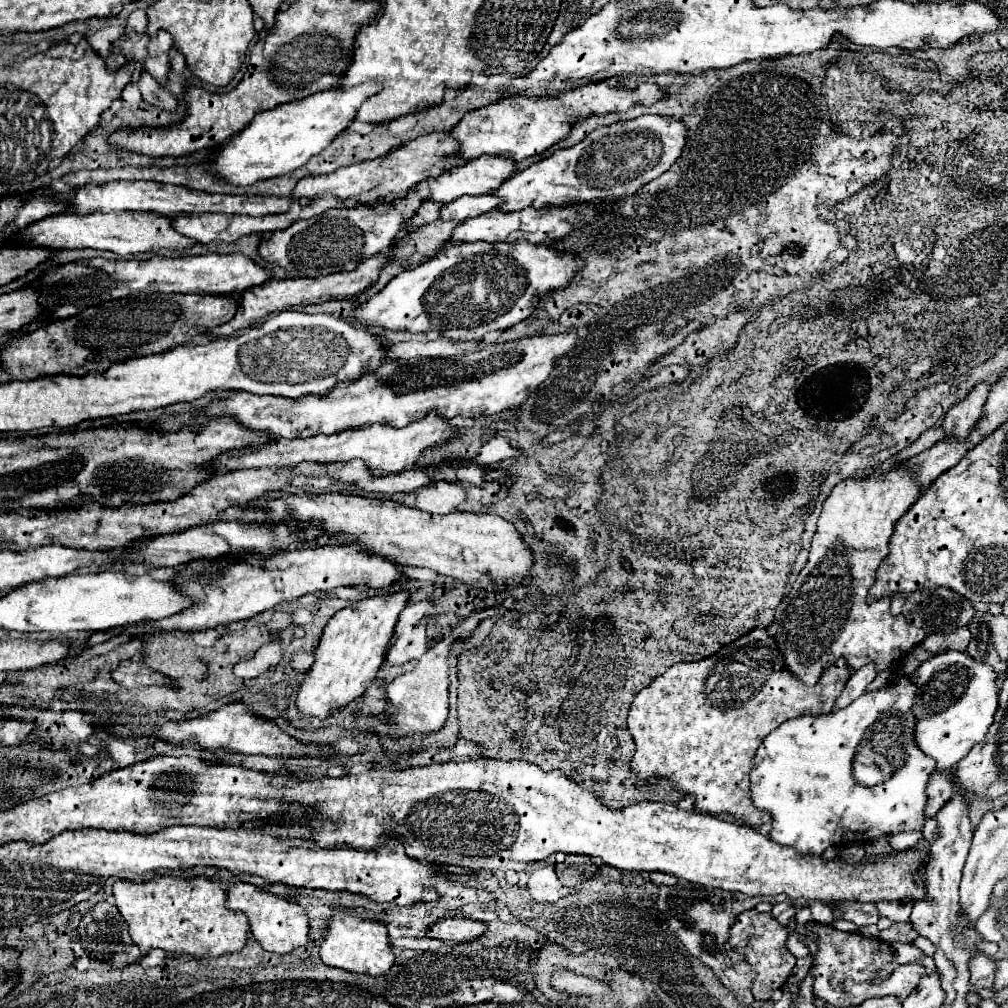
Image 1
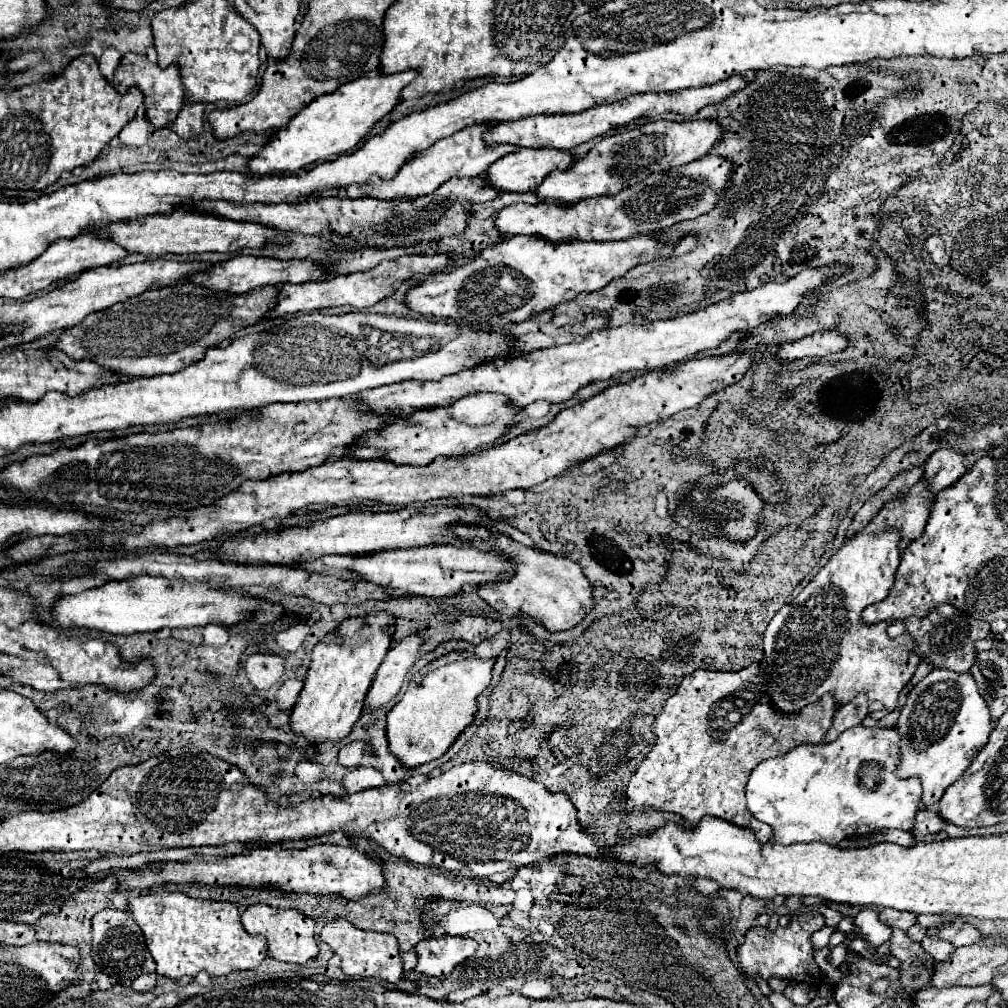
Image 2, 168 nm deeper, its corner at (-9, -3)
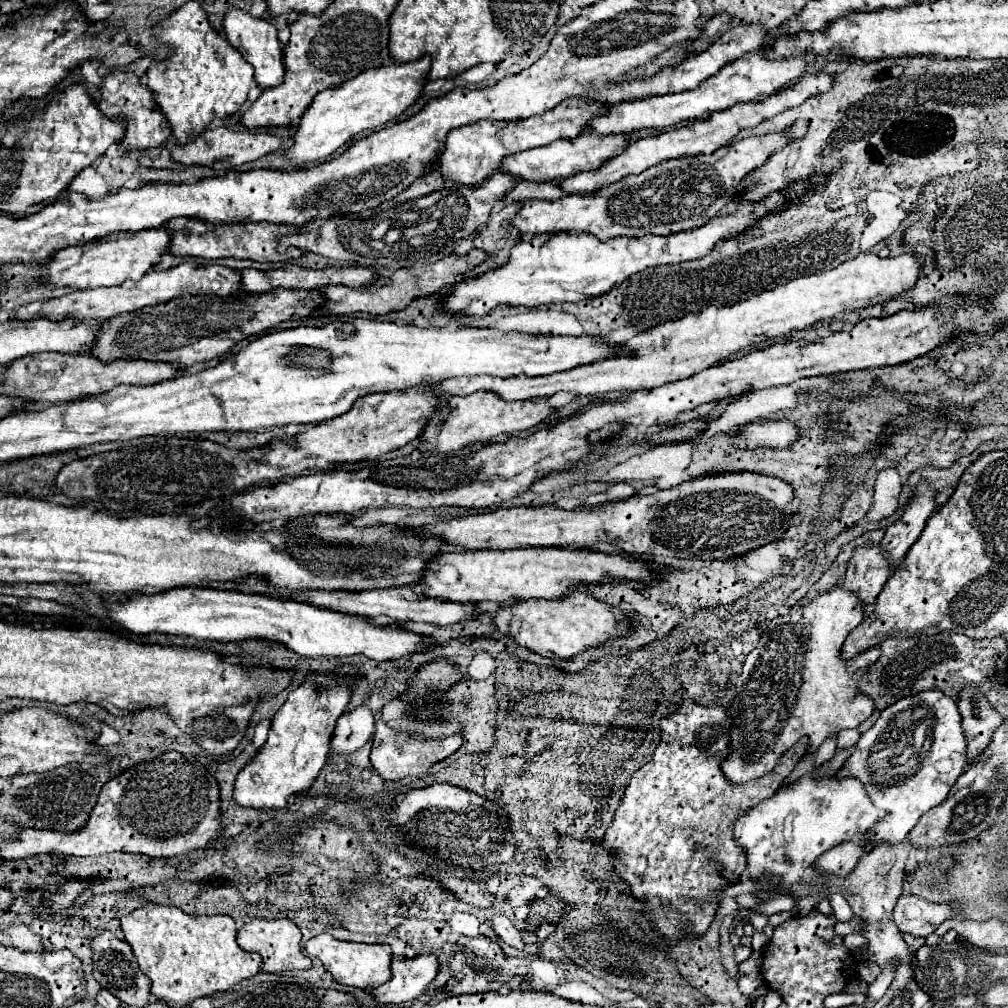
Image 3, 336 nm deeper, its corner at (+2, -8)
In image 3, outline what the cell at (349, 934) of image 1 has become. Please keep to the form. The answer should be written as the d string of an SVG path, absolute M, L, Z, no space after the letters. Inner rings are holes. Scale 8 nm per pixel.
M318 934L304 944L304 950L308 956L318 958L338 984L372 990L372 988L388 982L388 978L390 978L392 950L388 944L352 944L352 942L336 940L330 934Z

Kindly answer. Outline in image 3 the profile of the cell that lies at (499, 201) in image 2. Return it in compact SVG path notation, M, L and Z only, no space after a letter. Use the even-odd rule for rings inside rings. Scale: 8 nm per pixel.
M522 180L506 198L504 202L512 202L512 200L556 200L566 196L566 190L560 190L560 182L530 182L530 180Z

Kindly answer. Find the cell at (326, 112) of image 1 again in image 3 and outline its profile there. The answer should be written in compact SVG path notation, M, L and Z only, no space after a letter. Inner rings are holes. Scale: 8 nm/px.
M422 56L414 62L392 62L390 66L382 66L376 70L364 70L364 74L358 74L356 78L340 86L318 92L310 108L304 112L296 134L292 136L294 142L288 148L288 158L296 166L324 162L360 132L380 130L386 122L396 120L422 96L422 90L428 82L426 78L430 72L430 64L430 56Z

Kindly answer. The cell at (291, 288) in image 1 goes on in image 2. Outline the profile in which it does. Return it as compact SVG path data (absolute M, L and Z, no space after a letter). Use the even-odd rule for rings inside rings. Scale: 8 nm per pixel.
M407 255L407 257L399 257L397 261L383 261L377 267L367 269L367 271L359 271L359 273L351 273L351 275L335 275L325 281L307 281L307 283L299 283L299 285L285 283L277 305L267 313L267 317L283 317L287 313L297 313L297 311L311 313L317 309L341 307L341 305L365 309L365 307L371 307L377 301L389 297L395 291L395 281L405 281L405 279L417 277L421 273L445 271L447 263L449 263L449 257L445 257L445 255Z

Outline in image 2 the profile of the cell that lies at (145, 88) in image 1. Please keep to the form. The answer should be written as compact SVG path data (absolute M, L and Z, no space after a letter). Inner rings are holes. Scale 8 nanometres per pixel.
M185 103L177 119L171 123L171 129L183 139L203 133L203 103Z

